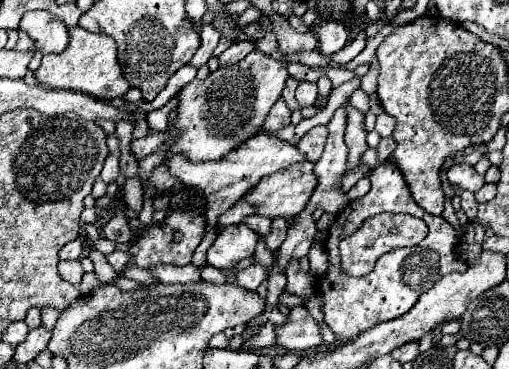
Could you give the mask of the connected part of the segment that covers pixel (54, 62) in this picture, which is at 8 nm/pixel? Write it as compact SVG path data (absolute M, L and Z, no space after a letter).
M79 26L69 28L69 46L61 54L45 54L41 66L35 70L35 78L47 88L61 88L61 90L75 90L89 94L99 100L113 100L123 98L131 88L123 78L121 66L117 62L117 44L111 36L93 34Z

